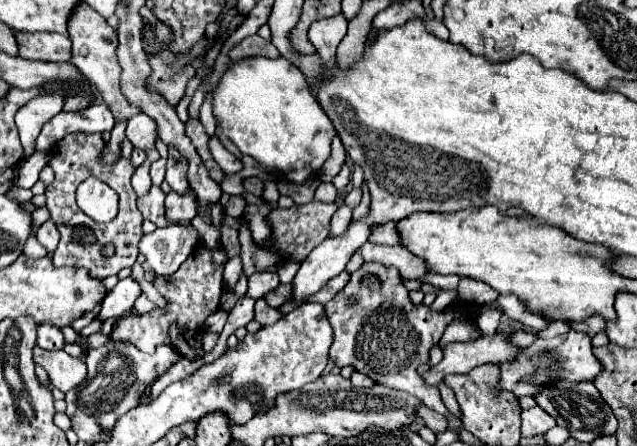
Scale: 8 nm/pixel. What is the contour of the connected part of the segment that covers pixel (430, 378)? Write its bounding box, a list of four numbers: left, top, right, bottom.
[421,332,519,386]

